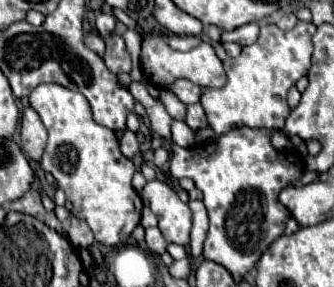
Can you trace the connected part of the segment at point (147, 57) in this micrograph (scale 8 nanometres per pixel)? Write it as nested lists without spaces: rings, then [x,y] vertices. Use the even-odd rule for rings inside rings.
[[[150,36],[142,44],[142,70],[146,78],[160,88],[168,88],[176,78],[186,78],[198,86],[224,86],[226,84],[226,74],[222,76],[222,62],[218,60],[214,48],[208,42],[200,42],[196,48],[188,52],[178,52],[172,50],[160,36]]]

